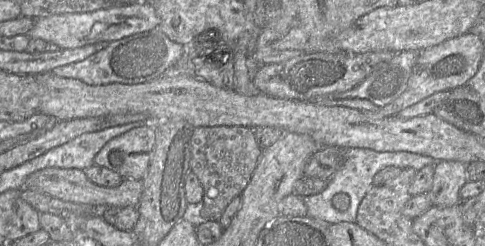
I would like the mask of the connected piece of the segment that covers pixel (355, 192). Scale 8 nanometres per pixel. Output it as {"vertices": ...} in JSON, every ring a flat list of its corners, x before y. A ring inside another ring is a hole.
{"vertices":[[343,148,344,161,328,180,328,186,321,193,302,197,307,206,307,217,329,224,355,222,360,202,373,185,374,176,385,167,413,168,418,171,437,161,432,157,406,151,378,152,367,148]]}

